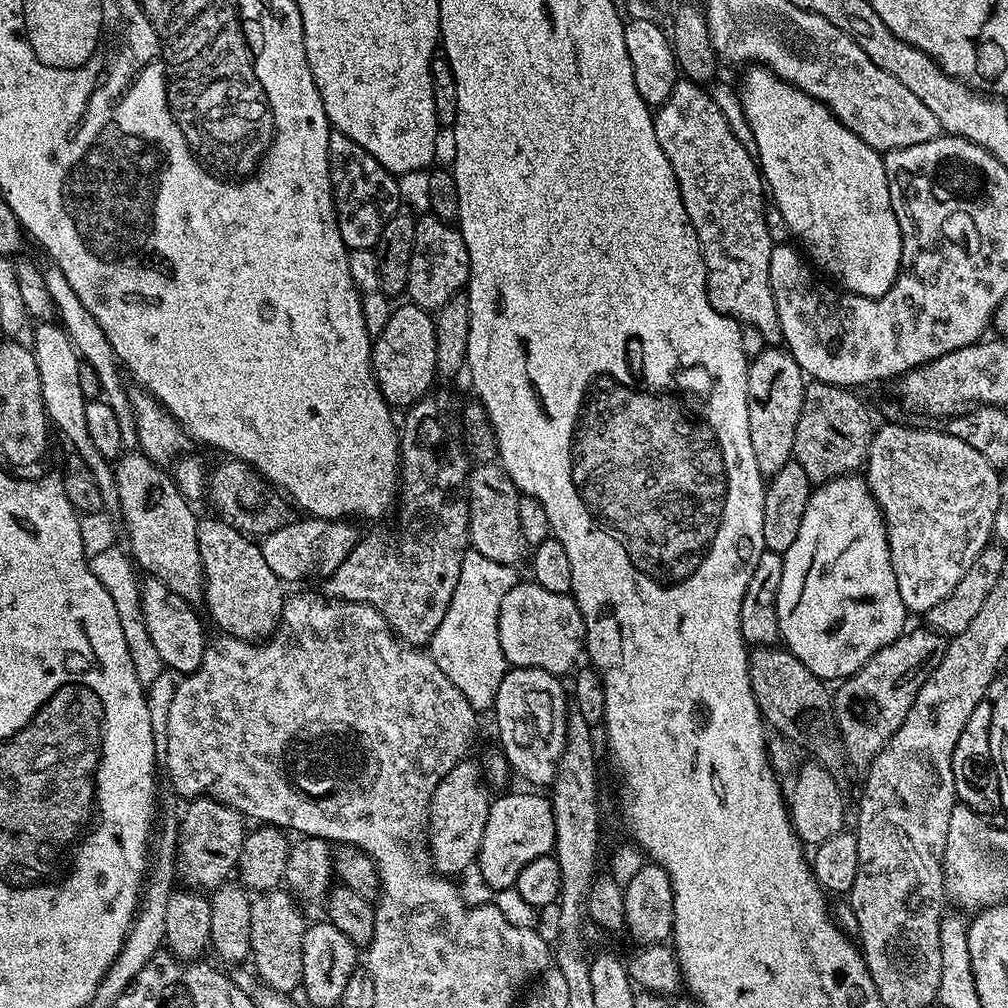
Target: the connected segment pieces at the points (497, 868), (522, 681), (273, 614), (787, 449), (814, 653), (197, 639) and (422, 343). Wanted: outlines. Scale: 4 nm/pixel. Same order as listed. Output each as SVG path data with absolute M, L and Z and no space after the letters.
M539 791L508 792L491 801L488 806L486 830L482 834L482 846L476 855L476 863L493 893L516 887L518 873L526 862L549 855L556 847L556 827L551 799L539 796Z
M513 668L502 678L498 686L494 713L496 712L496 728L500 731L499 751L508 760L509 769L516 772L524 780L529 780L529 785L551 785L556 776L558 760L562 758L562 750L566 746L566 730L568 729L568 713L570 700L566 695L566 688L562 685L561 677L550 674L541 668Z
M216 516L199 519L198 548L204 574L204 606L220 632L256 642L270 636L280 623L286 592L265 561L261 547L232 524Z
M780 346L765 347L762 354L758 354L748 365L748 377L746 378L746 394L748 395L748 413L750 414L750 446L754 446L754 458L758 462L758 470L760 475L770 478L774 474L778 474L778 470L782 470L782 466L786 466L793 459L792 447L794 446L794 430L798 426L798 414L802 414L802 402L804 401L804 389L806 387L806 377L803 370L798 366L798 362L794 362L794 358L788 351Z
M863 475L840 476L813 487L806 514L802 514L802 526L798 526L798 538L794 538L790 550L782 555L782 586L778 586L776 603L780 640L818 679L825 682L847 680L877 650L904 635L904 619L909 619L910 613L902 602L902 594L898 594L888 545L888 525Z
M148 576L140 584L140 596L147 633L153 639L163 667L168 670L173 668L179 674L198 670L198 666L202 666L202 658L210 640L209 637L204 637L204 624L196 613L197 609L188 601L178 598L178 594L174 594L174 590L166 586L166 582L153 576Z
M405 302L404 305L393 307L386 328L374 337L372 342L372 373L376 376L376 384L389 406L396 410L404 410L423 400L429 395L432 379L437 379L436 371L436 321L433 313L416 304Z

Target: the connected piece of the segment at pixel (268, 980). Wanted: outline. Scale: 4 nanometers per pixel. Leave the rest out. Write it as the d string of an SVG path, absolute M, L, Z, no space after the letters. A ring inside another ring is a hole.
M283 887L259 893L251 901L250 910L250 964L259 983L273 992L292 994L303 985L302 938L306 919L295 896Z

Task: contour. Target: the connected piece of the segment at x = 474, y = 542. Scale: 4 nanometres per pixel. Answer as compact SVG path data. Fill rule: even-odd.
M480 462L471 469L468 477L468 534L471 547L478 554L486 554L486 558L494 562L502 562L513 566L519 565L519 560L526 556L526 545L522 538L522 530L518 526L518 502L521 493L516 491L514 482L504 473L496 462Z

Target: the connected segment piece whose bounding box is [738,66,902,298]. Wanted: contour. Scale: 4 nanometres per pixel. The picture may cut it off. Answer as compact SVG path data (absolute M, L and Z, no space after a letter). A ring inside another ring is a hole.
M752 66L745 72L748 73L744 81L739 82L738 91L746 120L754 132L760 175L764 177L771 203L786 218L791 235L808 247L811 263L825 277L833 276L828 278L845 293L870 298L886 294L900 273L902 238L898 218L890 206L890 186L886 182L883 155L866 146L858 134L842 126L840 119L826 105L801 88L785 84L769 68Z

